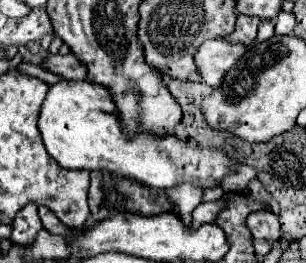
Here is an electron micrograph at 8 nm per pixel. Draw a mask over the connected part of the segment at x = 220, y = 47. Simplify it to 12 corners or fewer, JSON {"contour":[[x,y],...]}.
{"contour":[[222,38],[194,54],[200,82],[216,88],[248,48]]}

